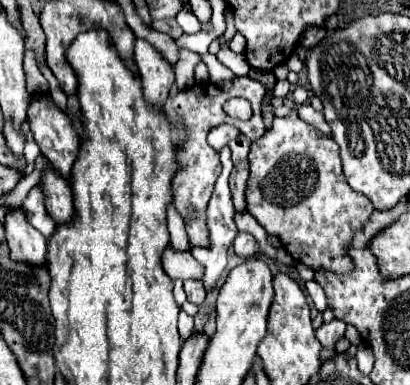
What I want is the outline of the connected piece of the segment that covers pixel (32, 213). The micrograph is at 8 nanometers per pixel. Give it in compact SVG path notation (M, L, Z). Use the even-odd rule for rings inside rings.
M40 184L32 188L32 192L26 196L22 210L26 214L28 224L32 224L36 230L40 230L46 238L52 236L52 232L56 230L56 222L52 222L52 218L46 214L44 208L44 194L40 190Z

